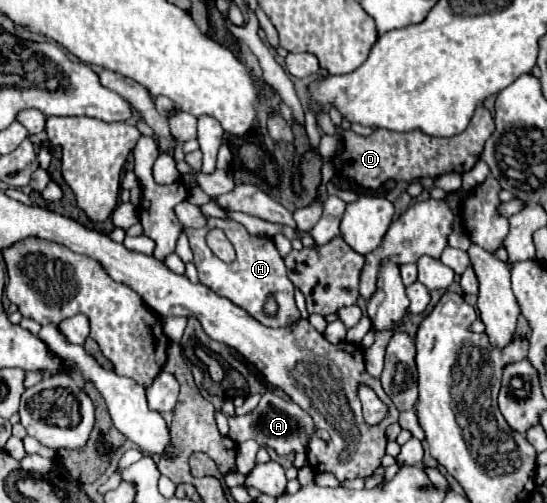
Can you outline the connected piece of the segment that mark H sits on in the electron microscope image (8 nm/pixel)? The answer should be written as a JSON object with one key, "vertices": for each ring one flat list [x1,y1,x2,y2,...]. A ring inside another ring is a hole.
{"vertices":[[209,218,205,228,199,228,199,230,185,228,185,232,187,232,189,242,191,242,191,250,193,250,193,256,195,256,195,266,197,266,197,272,199,272,199,280,205,286,209,286,217,294,229,298,233,304,237,304,239,308,249,312,255,320,259,320,265,326,281,328,281,326,289,326,289,324,293,324,295,320,301,318,299,310,295,306,295,300,293,300,293,284,287,278,287,268,285,268,283,258,277,252,271,238,251,236,239,222,235,222,235,220,217,220,217,218],[213,228,221,228,225,232,225,236,229,238,229,242,233,244,233,248,235,248,235,260,233,262,227,264,227,262,219,260,211,252,211,248,207,246,205,236],[269,296,273,296,275,302,277,302,275,316,269,316,263,310]]}

